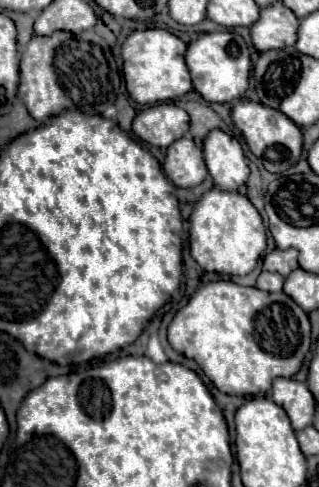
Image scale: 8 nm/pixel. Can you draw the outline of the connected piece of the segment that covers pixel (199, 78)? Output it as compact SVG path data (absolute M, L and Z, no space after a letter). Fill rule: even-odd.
M214 31L206 33L194 43L188 45L186 51L186 65L192 75L194 89L210 103L228 103L240 99L248 89L250 81L250 51L244 39L232 31Z

